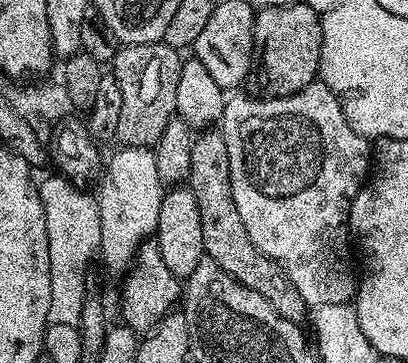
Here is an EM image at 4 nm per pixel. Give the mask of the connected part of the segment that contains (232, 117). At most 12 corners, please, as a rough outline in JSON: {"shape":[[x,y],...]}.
{"shape":[[319,80],[225,101],[234,204],[309,307],[358,289],[369,139]]}

